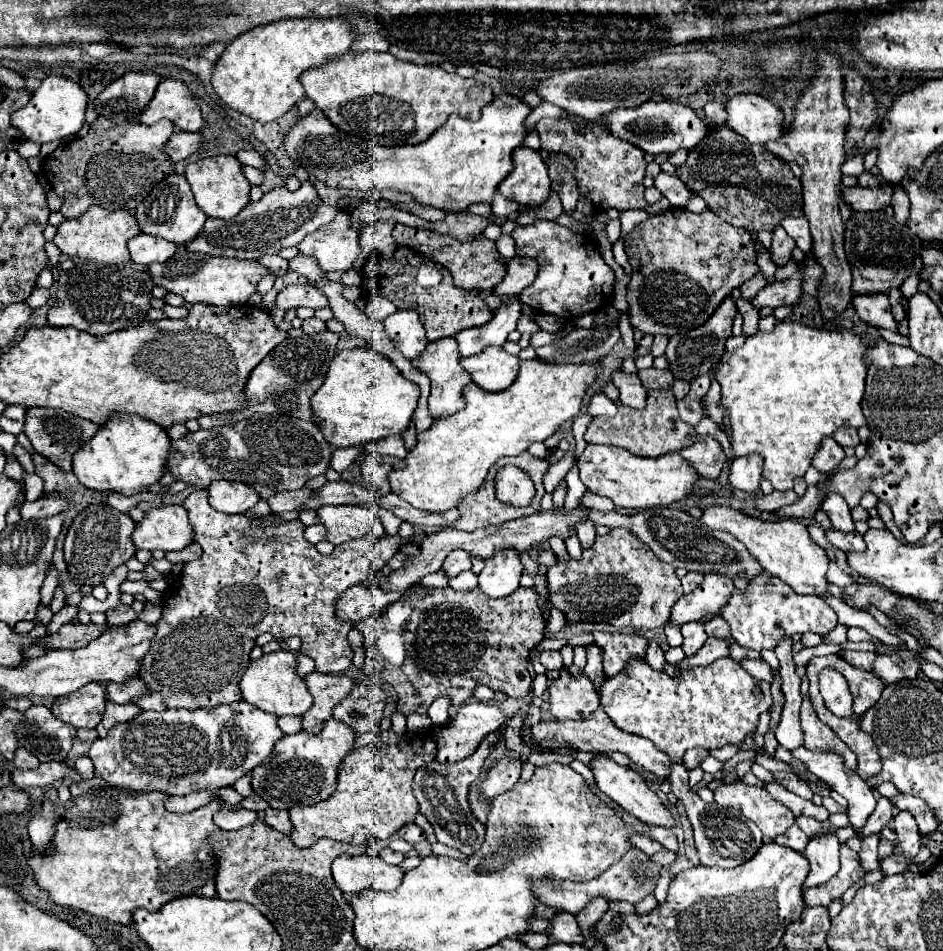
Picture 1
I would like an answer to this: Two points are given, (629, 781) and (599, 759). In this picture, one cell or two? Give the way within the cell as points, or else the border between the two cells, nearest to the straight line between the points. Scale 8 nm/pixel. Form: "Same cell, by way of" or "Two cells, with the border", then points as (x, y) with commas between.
Same cell, by way of (615, 771)

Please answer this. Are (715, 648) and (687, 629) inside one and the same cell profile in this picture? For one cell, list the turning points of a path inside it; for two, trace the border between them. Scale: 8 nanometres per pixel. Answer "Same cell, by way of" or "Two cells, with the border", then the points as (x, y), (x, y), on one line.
Two cells, with the border (685, 657), (690, 657), (694, 654), (697, 654), (698, 650), (700, 650), (700, 648), (704, 646), (706, 640), (709, 637)

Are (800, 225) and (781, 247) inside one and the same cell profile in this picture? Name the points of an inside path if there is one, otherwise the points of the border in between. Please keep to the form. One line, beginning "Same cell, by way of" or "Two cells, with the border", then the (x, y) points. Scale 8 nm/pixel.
Two cells, with the border (779, 225), (781, 227), (784, 227), (784, 230), (786, 231), (786, 234), (788, 236), (792, 237), (792, 240), (794, 240), (795, 242), (795, 246)

